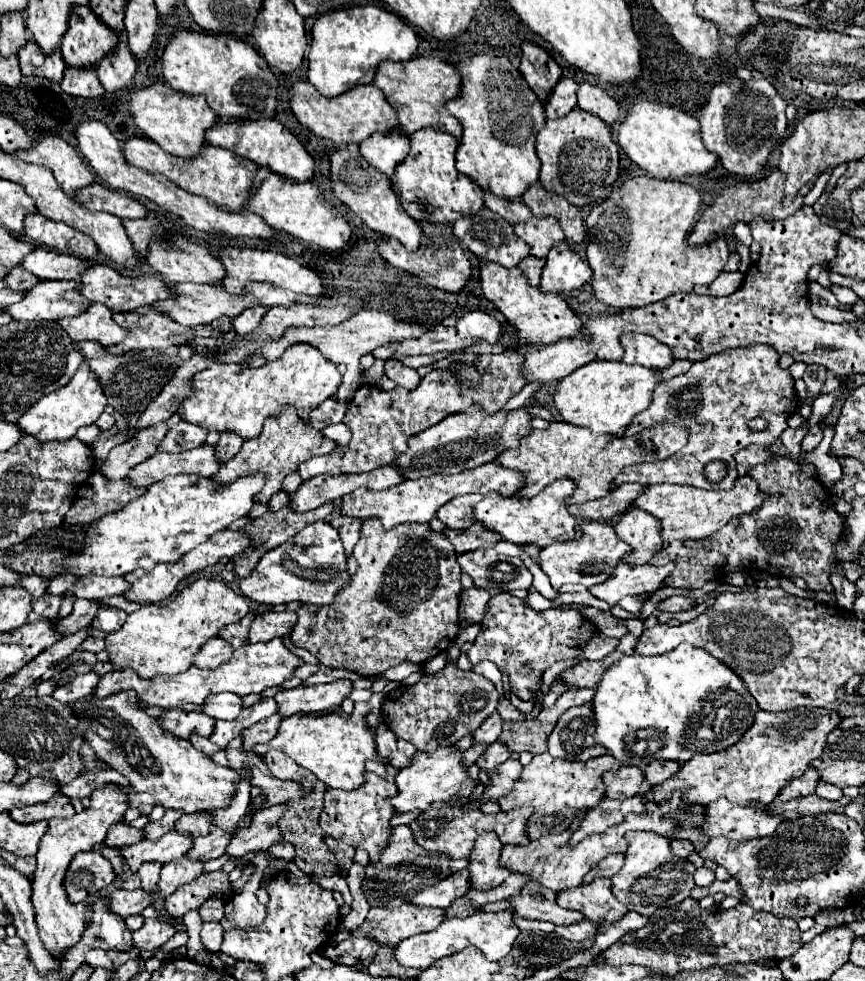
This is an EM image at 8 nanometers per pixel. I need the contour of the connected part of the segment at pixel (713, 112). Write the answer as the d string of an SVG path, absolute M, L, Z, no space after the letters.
M756 76L748 82L730 78L712 88L706 106L700 110L702 142L708 150L718 154L720 164L728 172L740 176L754 176L760 168L766 166L776 144L784 140L784 110L786 102L764 76Z

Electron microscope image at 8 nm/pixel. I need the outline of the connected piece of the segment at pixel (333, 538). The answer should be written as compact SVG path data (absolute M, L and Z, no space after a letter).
M324 520L314 522L300 530L294 538L268 550L248 578L240 578L240 594L258 604L288 604L288 602L308 602L308 604L330 604L340 586L348 580L346 574L346 554L338 532Z

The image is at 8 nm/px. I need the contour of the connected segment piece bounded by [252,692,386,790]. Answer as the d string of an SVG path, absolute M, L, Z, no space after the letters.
M384 692L373 693L370 702L355 702L354 712L348 718L342 718L340 714L324 714L324 716L294 714L294 716L282 718L278 734L268 744L256 744L252 752L264 758L268 750L282 750L298 766L310 770L328 788L354 790L364 784L362 772L364 772L364 762L368 758L386 764L376 754L374 732L366 726L366 720L364 720L364 714L371 712L375 705L382 705L384 696L386 696Z

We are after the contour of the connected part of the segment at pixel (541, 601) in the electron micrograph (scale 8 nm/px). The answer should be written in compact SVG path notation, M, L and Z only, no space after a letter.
M532 586L528 588L528 596L524 598L524 604L536 612L542 612L542 610L548 610L548 608L554 608L550 600L546 600L544 596L540 596Z

